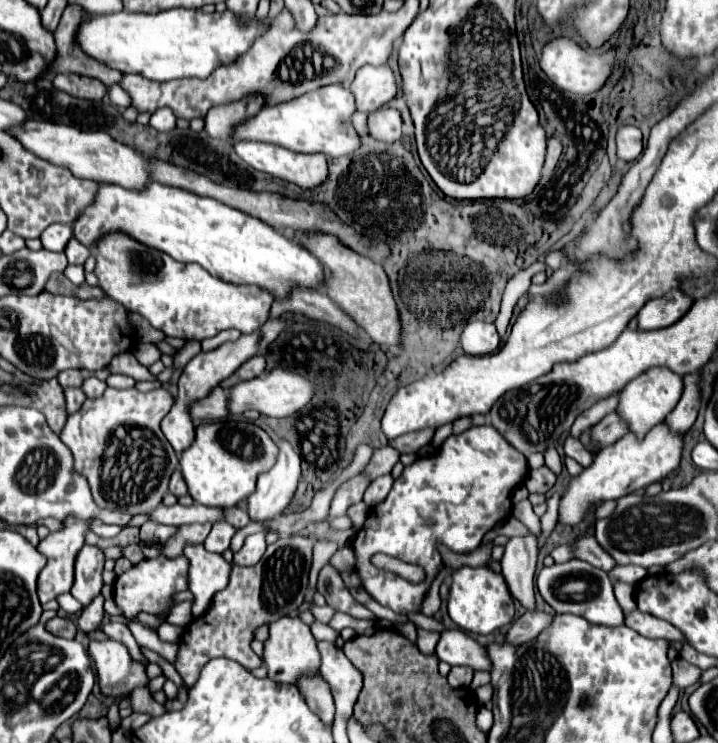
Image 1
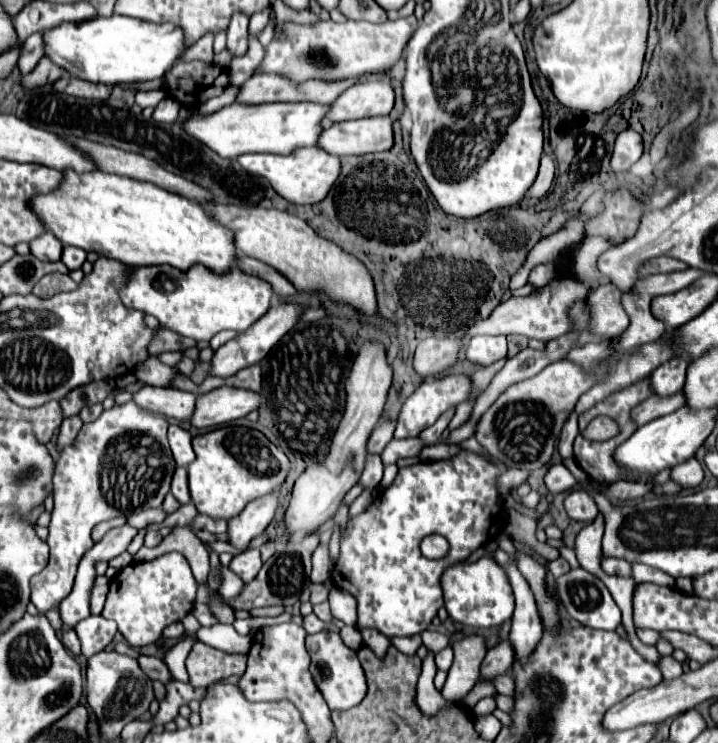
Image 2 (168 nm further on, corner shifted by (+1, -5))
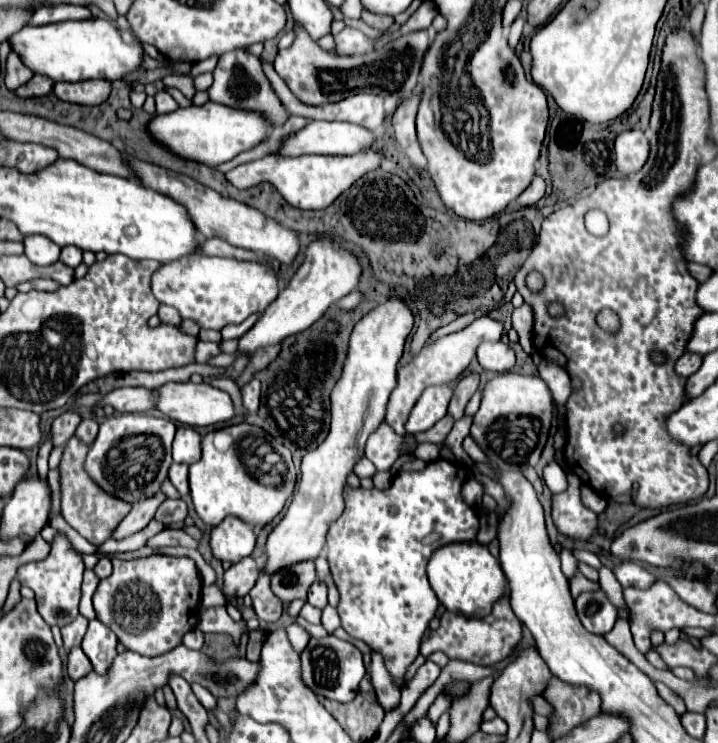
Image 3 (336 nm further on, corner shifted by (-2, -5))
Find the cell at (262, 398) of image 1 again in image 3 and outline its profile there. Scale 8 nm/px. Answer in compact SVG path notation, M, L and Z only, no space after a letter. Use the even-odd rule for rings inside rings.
M166 383L160 387L160 409L168 419L176 419L190 427L206 427L228 421L236 415L234 403L226 391L210 387L208 383Z

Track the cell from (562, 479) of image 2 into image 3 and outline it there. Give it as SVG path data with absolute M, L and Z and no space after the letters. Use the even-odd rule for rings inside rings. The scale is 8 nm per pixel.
M552 461L552 463L544 469L544 483L546 483L546 487L548 487L554 495L568 489L568 477L566 477L564 469L562 469L556 461Z

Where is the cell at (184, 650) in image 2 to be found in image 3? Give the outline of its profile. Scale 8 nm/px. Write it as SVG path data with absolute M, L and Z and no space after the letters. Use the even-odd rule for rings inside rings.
M192 683L190 687L192 687L194 695L198 697L198 701L200 701L206 709L216 709L216 699L214 699L214 695L212 695L208 689L204 689L204 687L198 685L198 683Z

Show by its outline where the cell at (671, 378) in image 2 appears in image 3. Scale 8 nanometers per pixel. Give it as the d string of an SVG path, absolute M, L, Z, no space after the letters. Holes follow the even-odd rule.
M684 353L684 355L676 361L674 371L676 371L676 375L688 379L692 373L696 373L696 371L700 369L700 365L702 365L702 357L696 357L696 353Z

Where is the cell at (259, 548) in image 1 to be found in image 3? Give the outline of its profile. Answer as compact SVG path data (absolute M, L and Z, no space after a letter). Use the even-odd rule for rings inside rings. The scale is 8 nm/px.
M244 557L224 573L226 597L244 597L258 581L258 565L252 557Z

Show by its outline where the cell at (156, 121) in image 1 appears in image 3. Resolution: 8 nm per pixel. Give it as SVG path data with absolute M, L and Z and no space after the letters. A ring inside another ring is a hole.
M160 91L156 93L156 113L162 115L162 113L172 113L178 109L178 103L166 93L166 91Z

